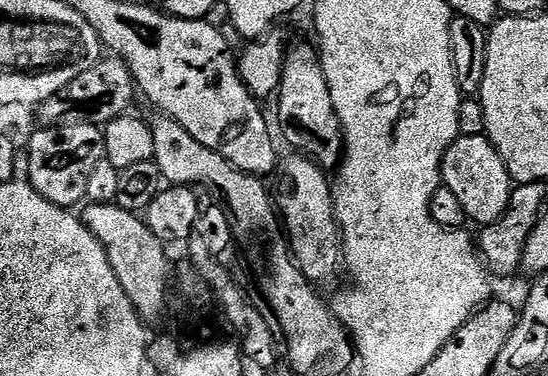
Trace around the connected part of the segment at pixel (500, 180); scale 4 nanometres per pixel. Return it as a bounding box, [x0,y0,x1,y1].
[441,136,515,227]

